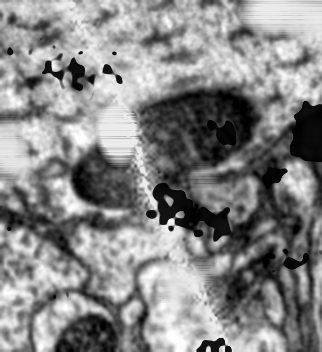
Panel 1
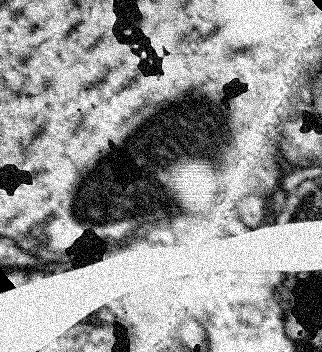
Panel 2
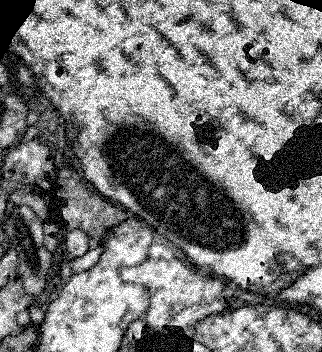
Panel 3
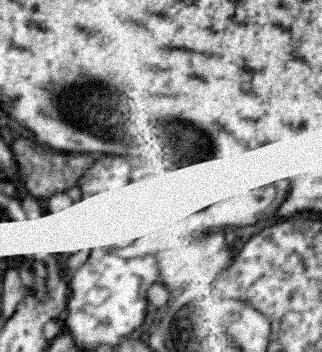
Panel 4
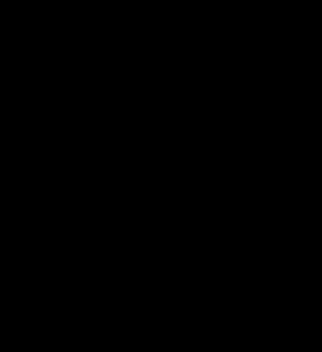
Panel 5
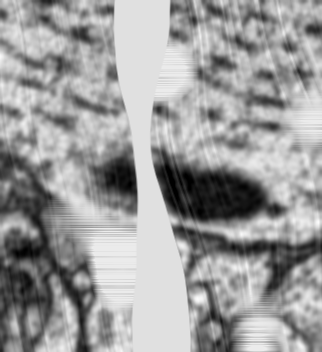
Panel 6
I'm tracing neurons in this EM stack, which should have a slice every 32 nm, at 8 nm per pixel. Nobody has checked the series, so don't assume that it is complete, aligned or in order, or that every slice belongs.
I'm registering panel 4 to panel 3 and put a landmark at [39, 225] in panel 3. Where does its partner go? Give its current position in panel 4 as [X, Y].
[19, 208]

